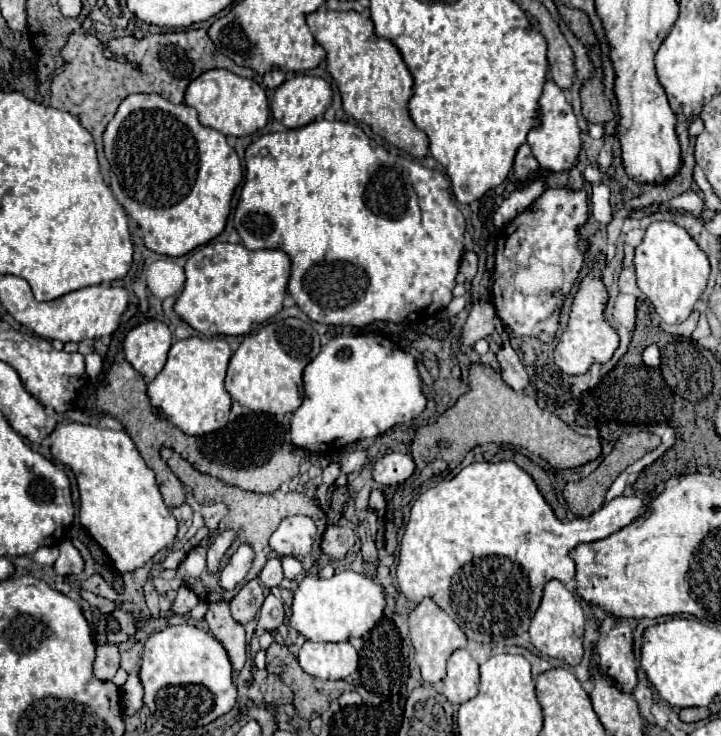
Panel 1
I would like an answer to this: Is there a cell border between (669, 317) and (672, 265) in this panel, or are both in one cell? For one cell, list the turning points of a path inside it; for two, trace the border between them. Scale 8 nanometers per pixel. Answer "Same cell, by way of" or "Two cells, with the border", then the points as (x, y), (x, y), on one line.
Same cell, by way of (664, 292)

